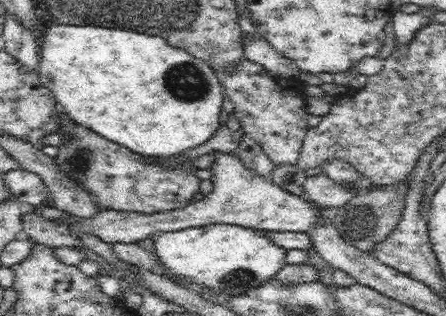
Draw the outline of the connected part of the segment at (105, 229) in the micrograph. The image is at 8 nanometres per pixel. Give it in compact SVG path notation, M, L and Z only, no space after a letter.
M215 151L216 160L214 161L211 171L213 177L211 182L213 183L213 189L210 194L205 195L202 200L189 202L189 205L181 207L181 209L171 209L171 211L161 211L161 213L143 214L133 211L117 211L113 209L99 210L93 217L90 218L78 218L77 216L71 216L69 230L73 234L88 233L89 235L95 235L100 237L107 243L114 243L115 241L123 243L134 243L137 240L145 239L147 236L161 232L172 232L187 229L188 227L201 227L208 226L214 223L226 223L237 224L243 227L250 227L256 230L264 232L286 232L297 231L307 232L311 227L317 225L317 221L321 219L321 212L317 212L317 205L284 190L279 185L272 182L271 177L265 178L261 175L255 174L255 171L249 170L243 160L237 157L235 152L225 153L221 151Z

